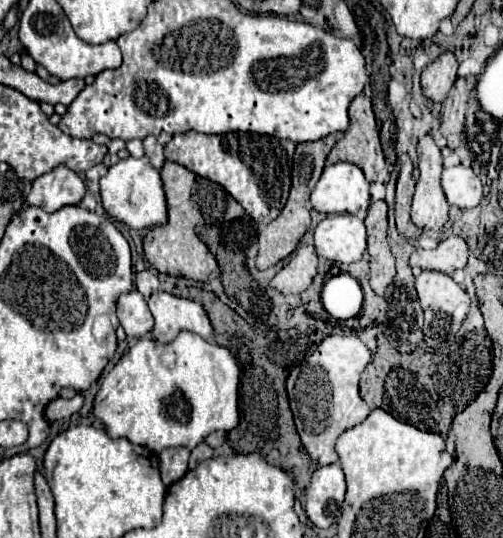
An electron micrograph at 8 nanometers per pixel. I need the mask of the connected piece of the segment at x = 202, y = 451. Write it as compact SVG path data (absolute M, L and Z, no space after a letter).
M201 443L199 447L195 447L193 451L191 451L191 459L189 459L189 469L195 469L201 461L205 461L205 459L211 459L213 457L213 447L209 447L207 443Z

